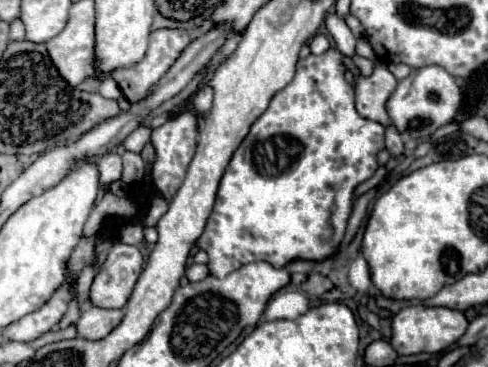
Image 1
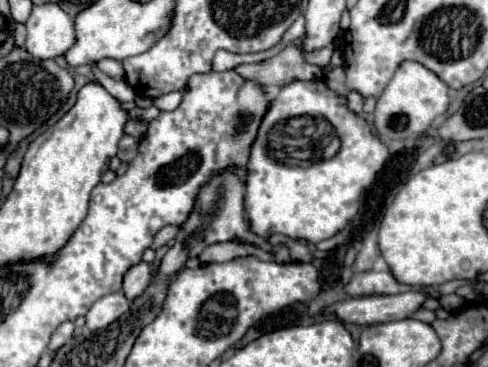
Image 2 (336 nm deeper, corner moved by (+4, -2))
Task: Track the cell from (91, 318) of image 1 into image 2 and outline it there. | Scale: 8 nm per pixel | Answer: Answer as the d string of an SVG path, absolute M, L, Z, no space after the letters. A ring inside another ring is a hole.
M115 292L115 294L107 294L103 298L99 298L87 312L85 320L87 320L87 328L89 330L99 330L109 326L111 322L115 322L125 310L127 310L127 298L123 296L123 292Z

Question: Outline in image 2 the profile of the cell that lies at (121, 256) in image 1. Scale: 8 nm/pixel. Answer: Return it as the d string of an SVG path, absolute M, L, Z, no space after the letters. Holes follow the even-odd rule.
M139 262L133 268L129 268L129 272L125 272L123 276L123 294L127 296L127 300L135 300L149 284L149 278L151 272L147 262Z

